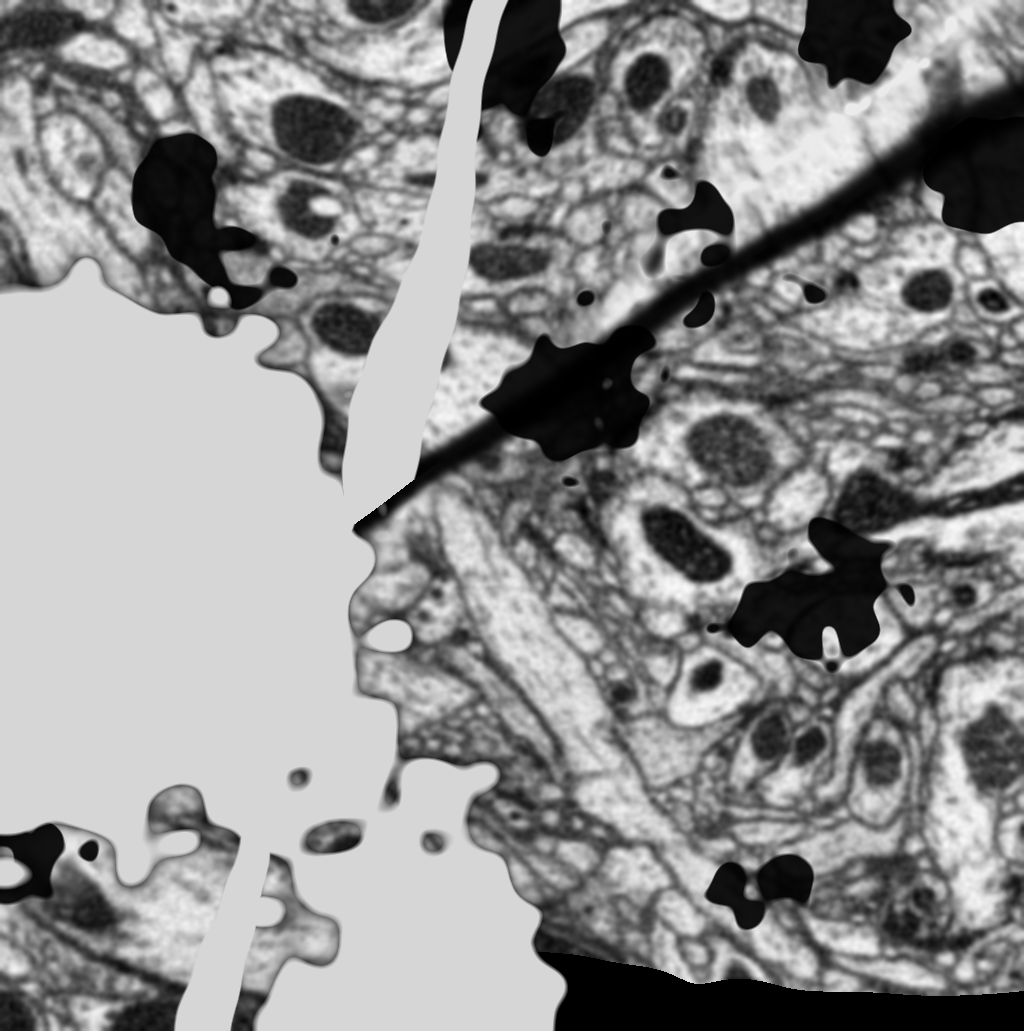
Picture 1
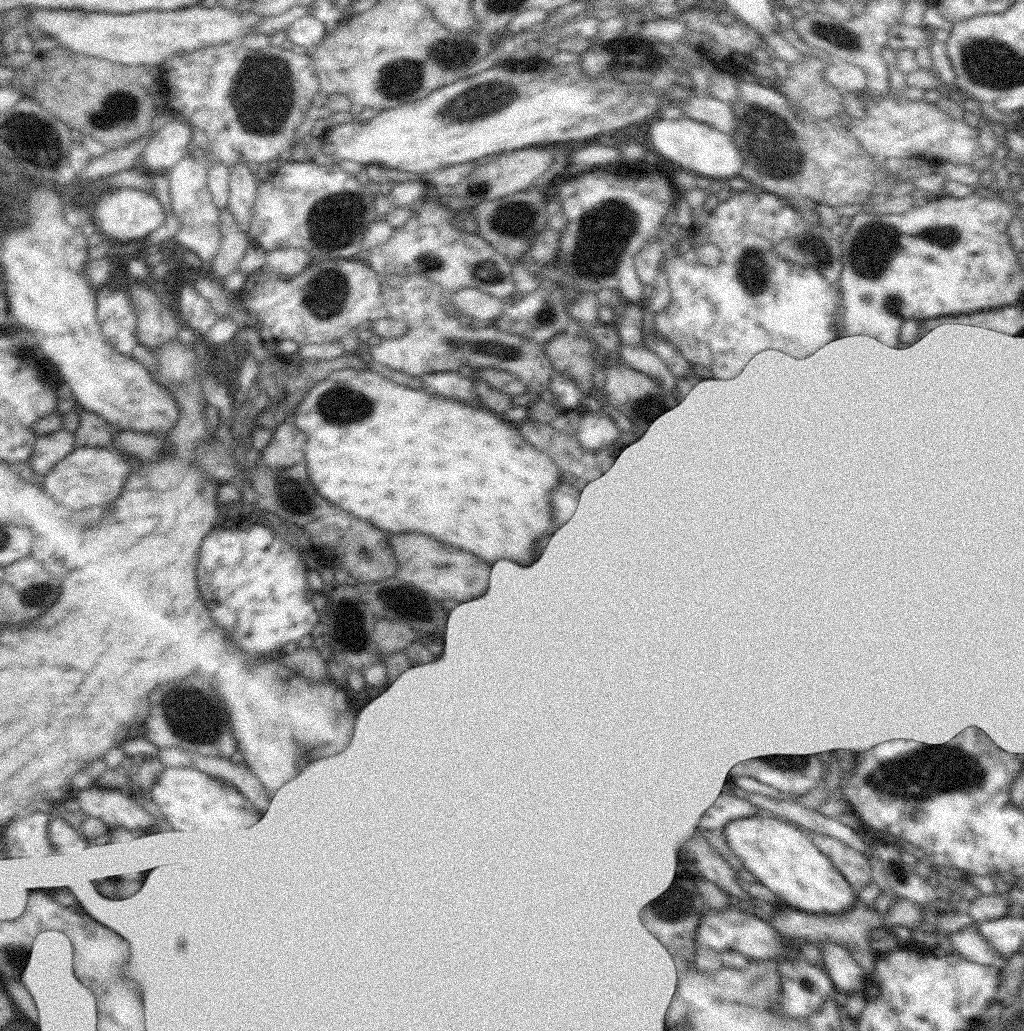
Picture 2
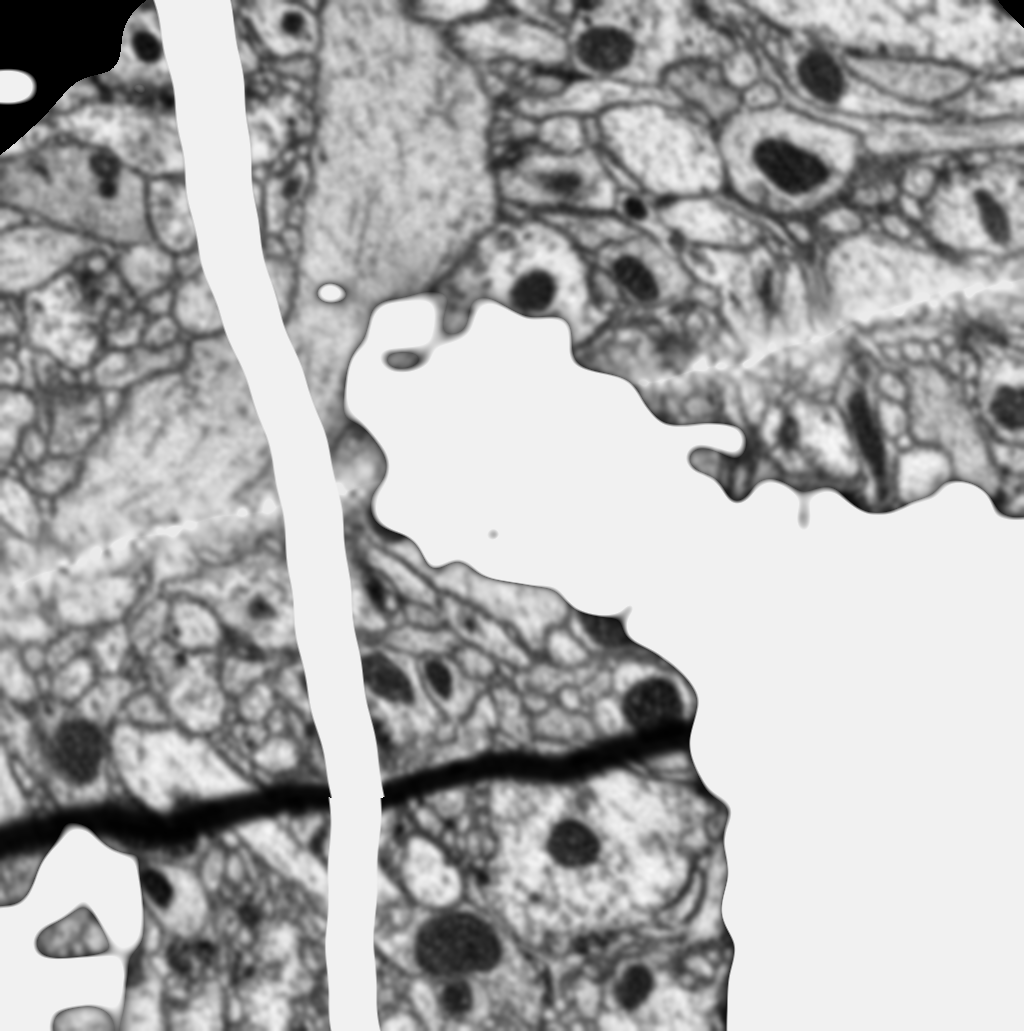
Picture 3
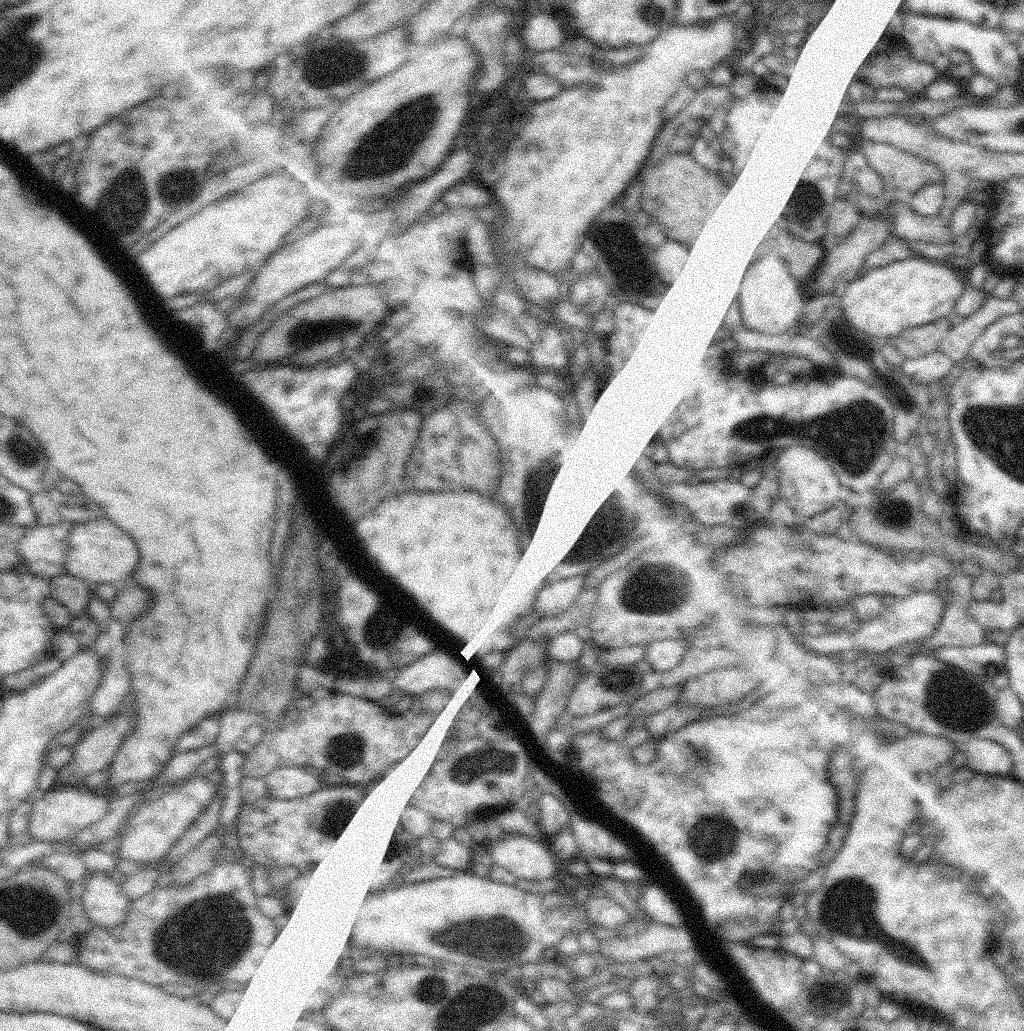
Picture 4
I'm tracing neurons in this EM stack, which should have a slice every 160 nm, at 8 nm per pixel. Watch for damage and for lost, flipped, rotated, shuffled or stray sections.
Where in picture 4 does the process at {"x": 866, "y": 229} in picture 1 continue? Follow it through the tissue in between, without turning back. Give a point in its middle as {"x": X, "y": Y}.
{"x": 843, "y": 694}

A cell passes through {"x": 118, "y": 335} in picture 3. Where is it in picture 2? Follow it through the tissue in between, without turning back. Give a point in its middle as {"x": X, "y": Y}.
{"x": 50, "y": 450}

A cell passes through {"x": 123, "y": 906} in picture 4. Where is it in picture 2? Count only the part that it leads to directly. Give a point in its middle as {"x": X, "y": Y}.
{"x": 172, "y": 143}

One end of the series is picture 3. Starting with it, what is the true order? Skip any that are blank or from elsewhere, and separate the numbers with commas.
3, 4, 2, 1

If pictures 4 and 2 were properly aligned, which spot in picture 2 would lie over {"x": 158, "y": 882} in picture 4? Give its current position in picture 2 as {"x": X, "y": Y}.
{"x": 216, "y": 150}

